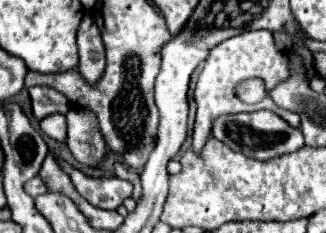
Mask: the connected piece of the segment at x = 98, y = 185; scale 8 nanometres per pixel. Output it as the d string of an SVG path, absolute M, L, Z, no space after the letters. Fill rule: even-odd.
M67 162L59 164L65 168L65 172L71 176L71 182L75 186L75 190L95 208L103 208L103 210L117 210L125 198L131 196L133 186L127 180L121 180L117 176L113 178L89 178L79 170L73 170Z

